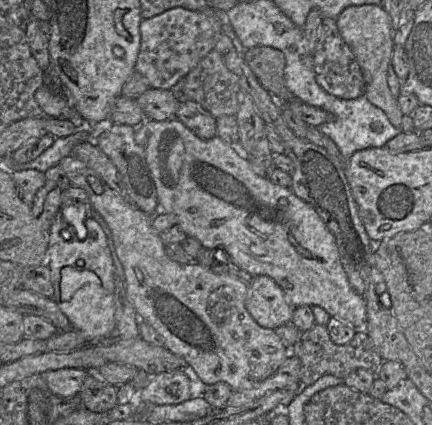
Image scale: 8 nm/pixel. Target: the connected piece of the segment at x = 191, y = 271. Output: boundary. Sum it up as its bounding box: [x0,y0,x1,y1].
[58,154,291,391]

